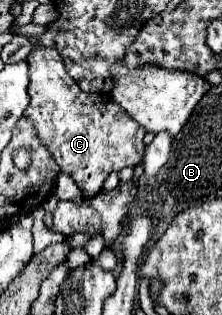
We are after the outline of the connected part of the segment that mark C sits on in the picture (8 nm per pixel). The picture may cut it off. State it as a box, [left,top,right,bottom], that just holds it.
[25,37,147,197]

